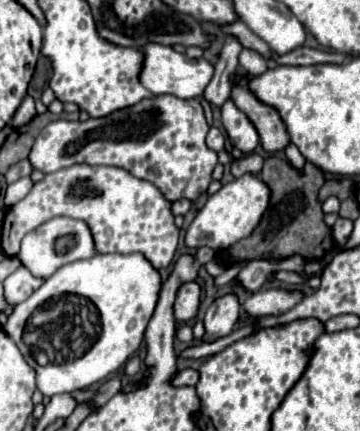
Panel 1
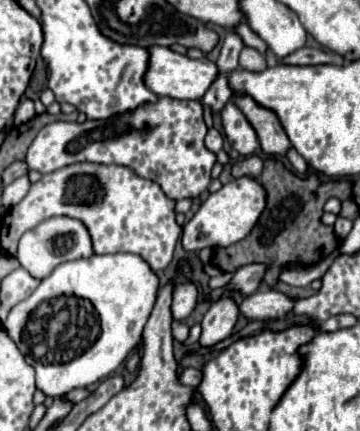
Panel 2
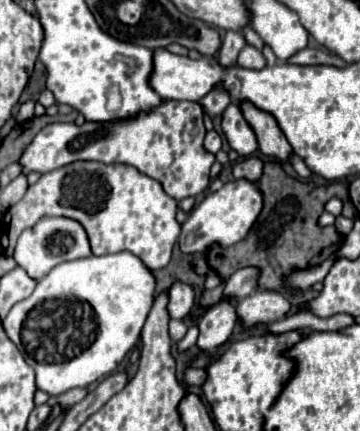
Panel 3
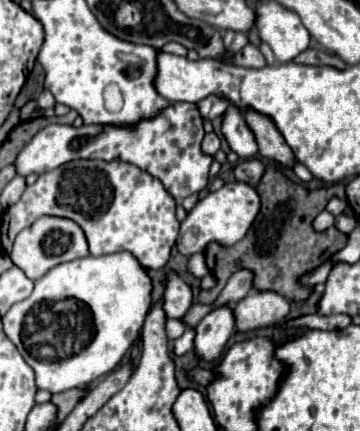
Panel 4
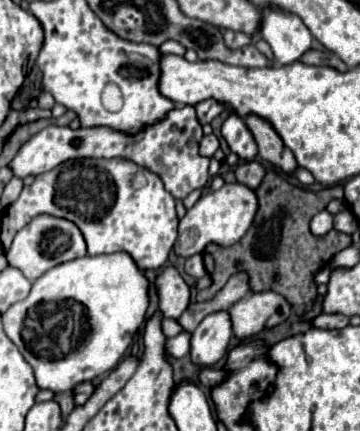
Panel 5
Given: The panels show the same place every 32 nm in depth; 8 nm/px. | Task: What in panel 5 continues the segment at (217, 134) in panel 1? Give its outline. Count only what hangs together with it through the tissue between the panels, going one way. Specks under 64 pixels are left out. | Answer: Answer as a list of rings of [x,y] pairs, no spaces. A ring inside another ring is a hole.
[[[208,134],[208,136],[204,136],[202,138],[202,142],[200,142],[200,154],[202,156],[214,156],[214,152],[220,148],[220,142],[218,142],[218,138],[214,136],[214,134]]]

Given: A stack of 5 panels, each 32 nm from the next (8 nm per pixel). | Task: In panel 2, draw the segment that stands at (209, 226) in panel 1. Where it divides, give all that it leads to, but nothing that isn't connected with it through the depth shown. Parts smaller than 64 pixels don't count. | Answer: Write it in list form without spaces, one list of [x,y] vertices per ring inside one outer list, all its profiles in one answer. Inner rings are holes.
[[[242,176],[224,184],[218,192],[210,194],[192,220],[184,226],[182,246],[184,250],[202,250],[202,248],[226,248],[230,244],[240,242],[248,236],[248,232],[256,226],[256,220],[264,212],[264,188],[260,188],[260,180],[252,176]]]

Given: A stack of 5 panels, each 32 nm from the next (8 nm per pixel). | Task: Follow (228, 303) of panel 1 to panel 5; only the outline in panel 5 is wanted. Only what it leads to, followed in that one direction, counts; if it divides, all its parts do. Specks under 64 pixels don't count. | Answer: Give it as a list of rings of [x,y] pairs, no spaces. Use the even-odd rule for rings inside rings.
[[[226,310],[208,314],[192,332],[192,362],[200,366],[216,364],[228,350],[232,338],[232,320]]]

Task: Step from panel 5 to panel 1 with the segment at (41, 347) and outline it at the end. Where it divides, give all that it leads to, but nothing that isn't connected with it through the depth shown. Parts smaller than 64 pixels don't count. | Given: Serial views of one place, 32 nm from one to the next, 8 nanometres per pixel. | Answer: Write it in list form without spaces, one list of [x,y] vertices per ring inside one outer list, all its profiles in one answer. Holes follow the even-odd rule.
[[[140,252],[96,254],[88,260],[66,264],[56,274],[46,278],[46,282],[28,300],[14,308],[4,328],[22,352],[24,360],[36,370],[36,386],[44,396],[86,390],[92,384],[110,378],[140,350],[148,320],[152,318],[160,296],[160,288],[160,272],[152,268],[148,258],[140,256]]]

